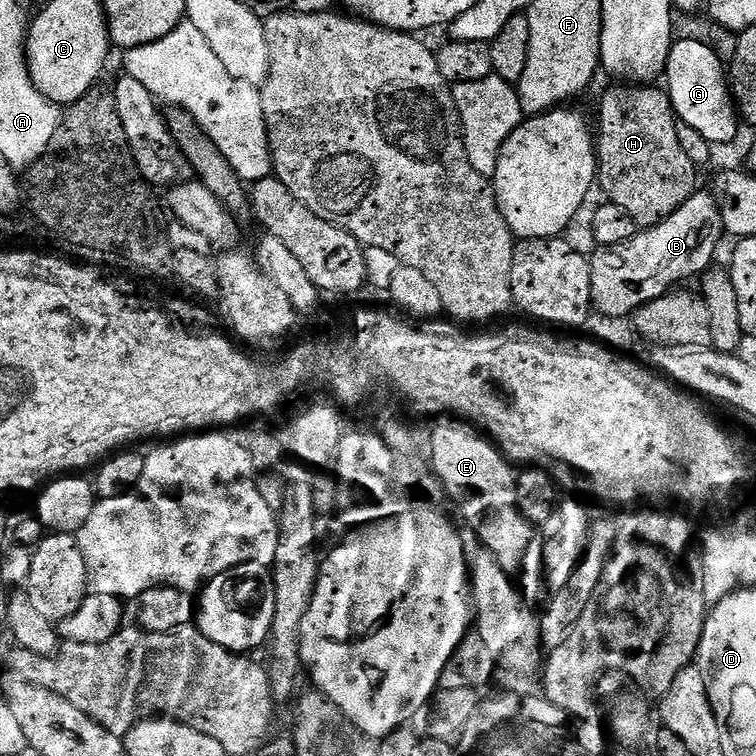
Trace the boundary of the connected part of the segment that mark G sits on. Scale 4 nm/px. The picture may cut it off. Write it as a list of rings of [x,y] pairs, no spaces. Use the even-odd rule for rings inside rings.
[[[703,39],[680,40],[672,45],[666,69],[666,91],[672,100],[672,109],[679,123],[690,126],[702,134],[714,146],[728,144],[736,136],[738,113],[735,103],[730,102],[726,87],[726,68]]]

